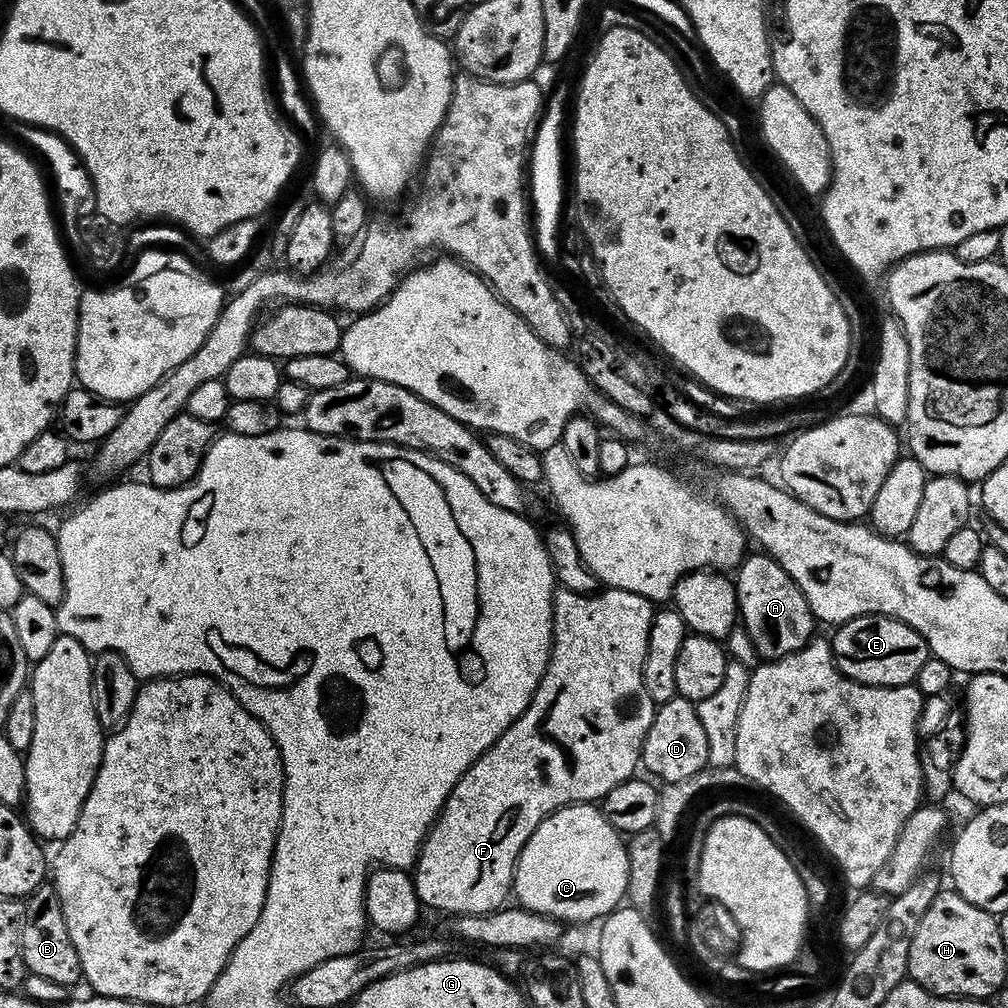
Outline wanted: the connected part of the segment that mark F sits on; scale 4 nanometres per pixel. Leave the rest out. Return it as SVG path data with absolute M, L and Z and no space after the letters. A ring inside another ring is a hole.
M562 587L555 589L552 597L552 653L548 656L548 665L538 682L535 694L532 695L528 709L472 763L466 774L462 774L462 778L446 798L440 815L432 821L432 827L424 837L423 844L420 845L420 857L414 865L414 879L416 893L425 909L437 908L438 911L448 912L447 914L452 916L481 916L487 912L500 911L505 907L507 900L504 899L512 892L512 879L516 873L520 851L526 846L530 834L534 834L537 826L550 813L557 812L560 808L571 804L600 802L614 786L633 778L637 771L635 768L638 768L642 760L644 739L650 730L650 722L654 722L654 714L658 707L650 698L650 694L646 694L646 686L642 682L642 666L646 662L646 646L653 615L653 601L630 590L605 587L603 590L590 592L587 596L580 596L574 590Z

